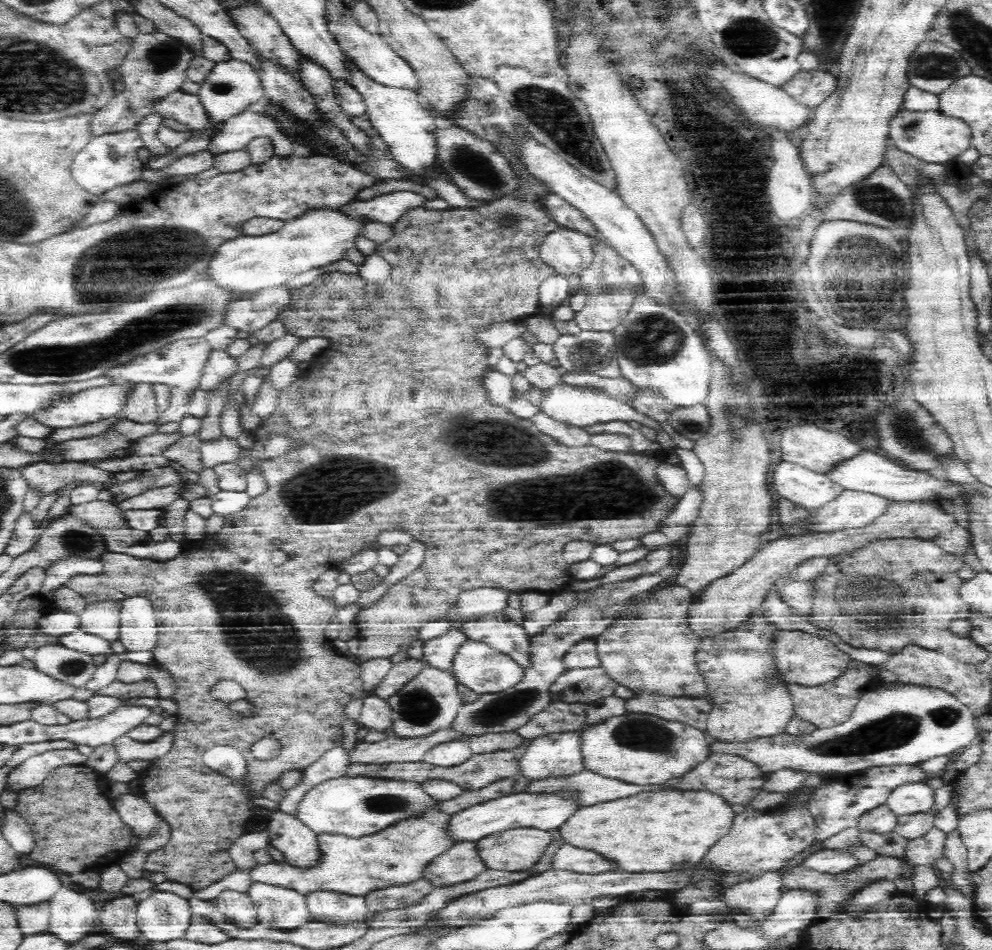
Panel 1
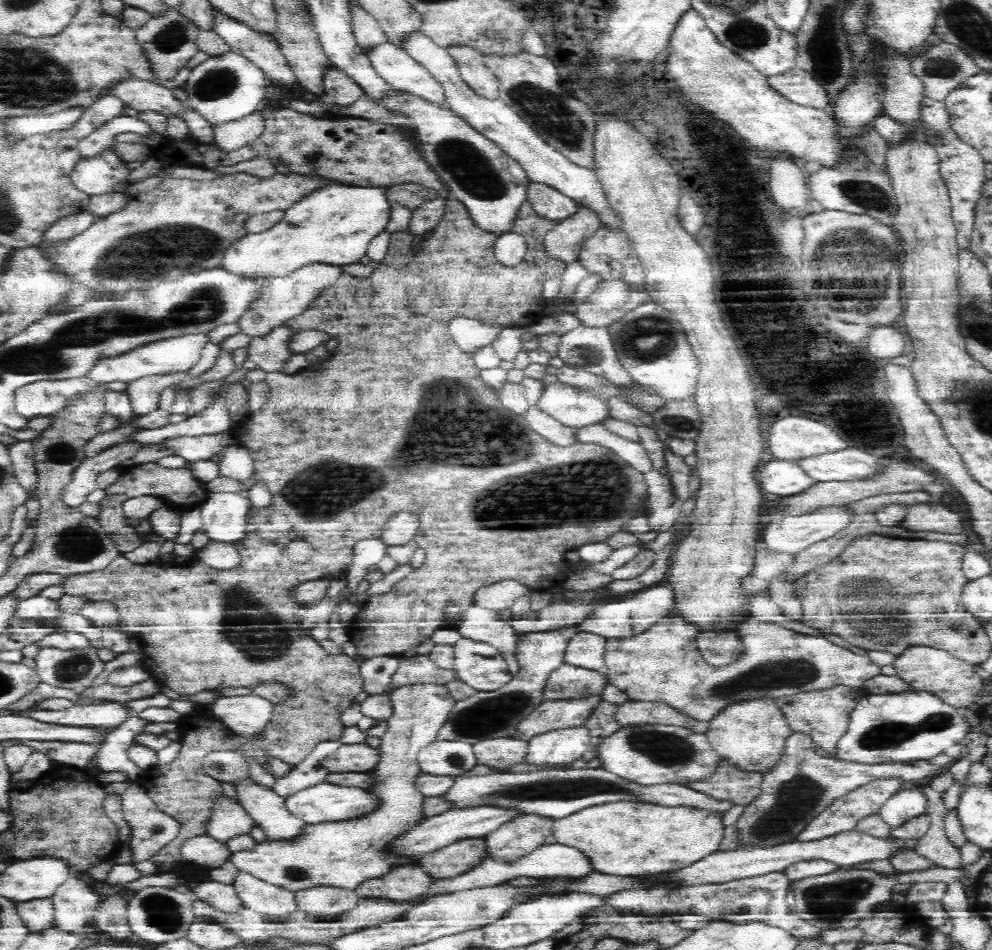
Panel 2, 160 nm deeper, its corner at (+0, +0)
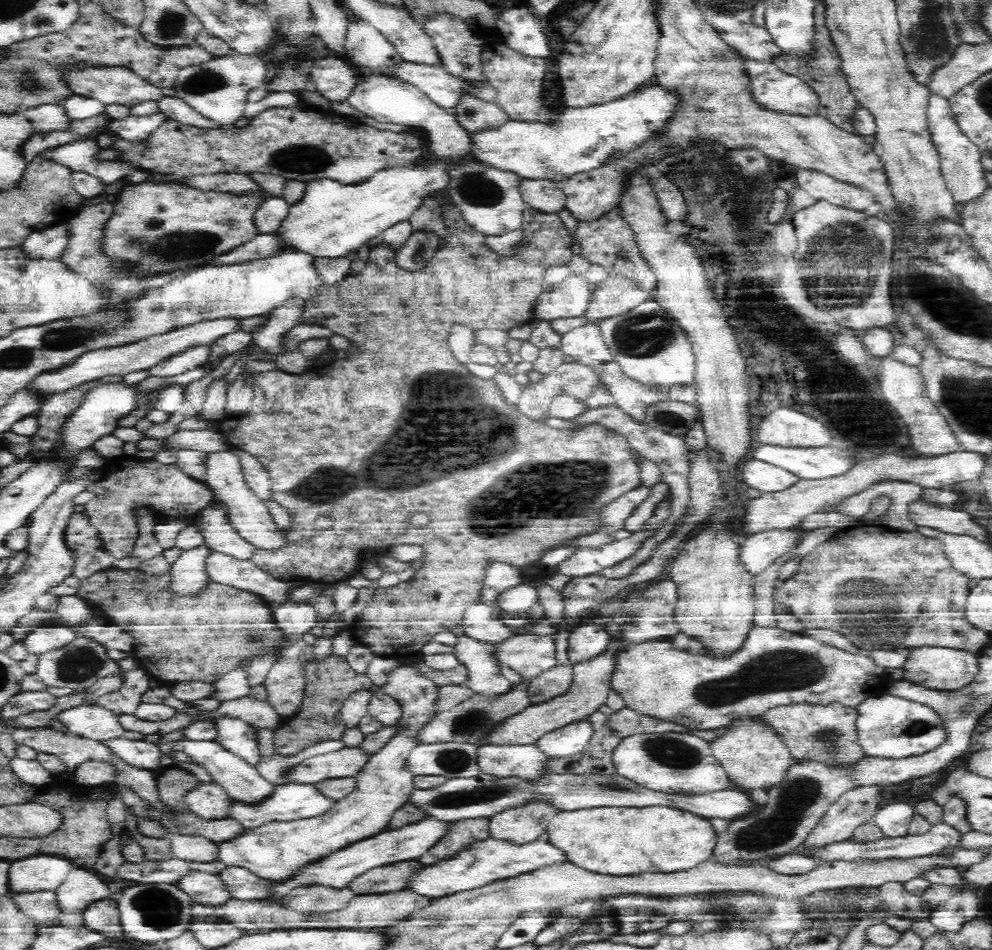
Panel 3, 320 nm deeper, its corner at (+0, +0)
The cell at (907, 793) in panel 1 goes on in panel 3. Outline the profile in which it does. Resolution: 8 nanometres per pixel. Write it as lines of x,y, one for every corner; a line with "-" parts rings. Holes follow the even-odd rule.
890,802
882,804
872,822
888,837
907,835
907,831
916,815
915,807
910,802

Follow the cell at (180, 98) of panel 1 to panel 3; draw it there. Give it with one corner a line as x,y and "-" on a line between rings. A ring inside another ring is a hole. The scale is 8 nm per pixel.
80,67
79,71
70,78
71,89
76,95
95,98
102,104
124,104
128,107
139,105
148,101
158,102
165,95
159,86
154,86
144,78
125,68
114,67
111,69
96,67

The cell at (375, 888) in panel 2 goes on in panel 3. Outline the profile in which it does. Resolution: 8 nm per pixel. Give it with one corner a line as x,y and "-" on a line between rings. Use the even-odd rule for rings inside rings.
419,860
379,866
353,878
347,887
357,896
412,891
413,878
422,873
424,867

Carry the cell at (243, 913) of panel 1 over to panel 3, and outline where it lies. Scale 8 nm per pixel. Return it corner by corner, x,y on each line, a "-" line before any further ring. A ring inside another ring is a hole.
195,872
179,879
178,887
199,904
218,906
233,899
220,875

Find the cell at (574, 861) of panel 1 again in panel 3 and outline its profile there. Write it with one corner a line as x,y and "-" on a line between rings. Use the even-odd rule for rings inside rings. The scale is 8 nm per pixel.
492,839
473,844
458,856
449,858
434,866
424,867
412,881
412,891
430,900
446,898
456,894
478,890
492,884
514,878
521,874
528,874
541,868
548,868
557,864
567,863
569,858
566,851
554,846
550,841
535,840
534,842
514,845
504,841

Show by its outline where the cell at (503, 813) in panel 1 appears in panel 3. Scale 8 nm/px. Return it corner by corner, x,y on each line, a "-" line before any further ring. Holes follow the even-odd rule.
428,817
421,822
406,824
401,828
390,829
388,832
380,834
376,838
368,838
365,841
357,842
347,849
339,850
338,853
331,854
331,858
324,859
321,863
310,865
301,875
295,876
286,882
275,883
276,893
284,897
290,890
301,885
328,884
332,887
347,887
348,882
353,878
364,874
367,870
375,869
379,866
391,865
395,862
418,861
437,842
442,841
452,834
452,828
458,821
446,821

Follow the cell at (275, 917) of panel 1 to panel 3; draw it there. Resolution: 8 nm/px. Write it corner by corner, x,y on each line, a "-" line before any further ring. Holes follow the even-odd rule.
228,867
220,874
233,899
244,902
281,903
275,882
260,878
242,867

